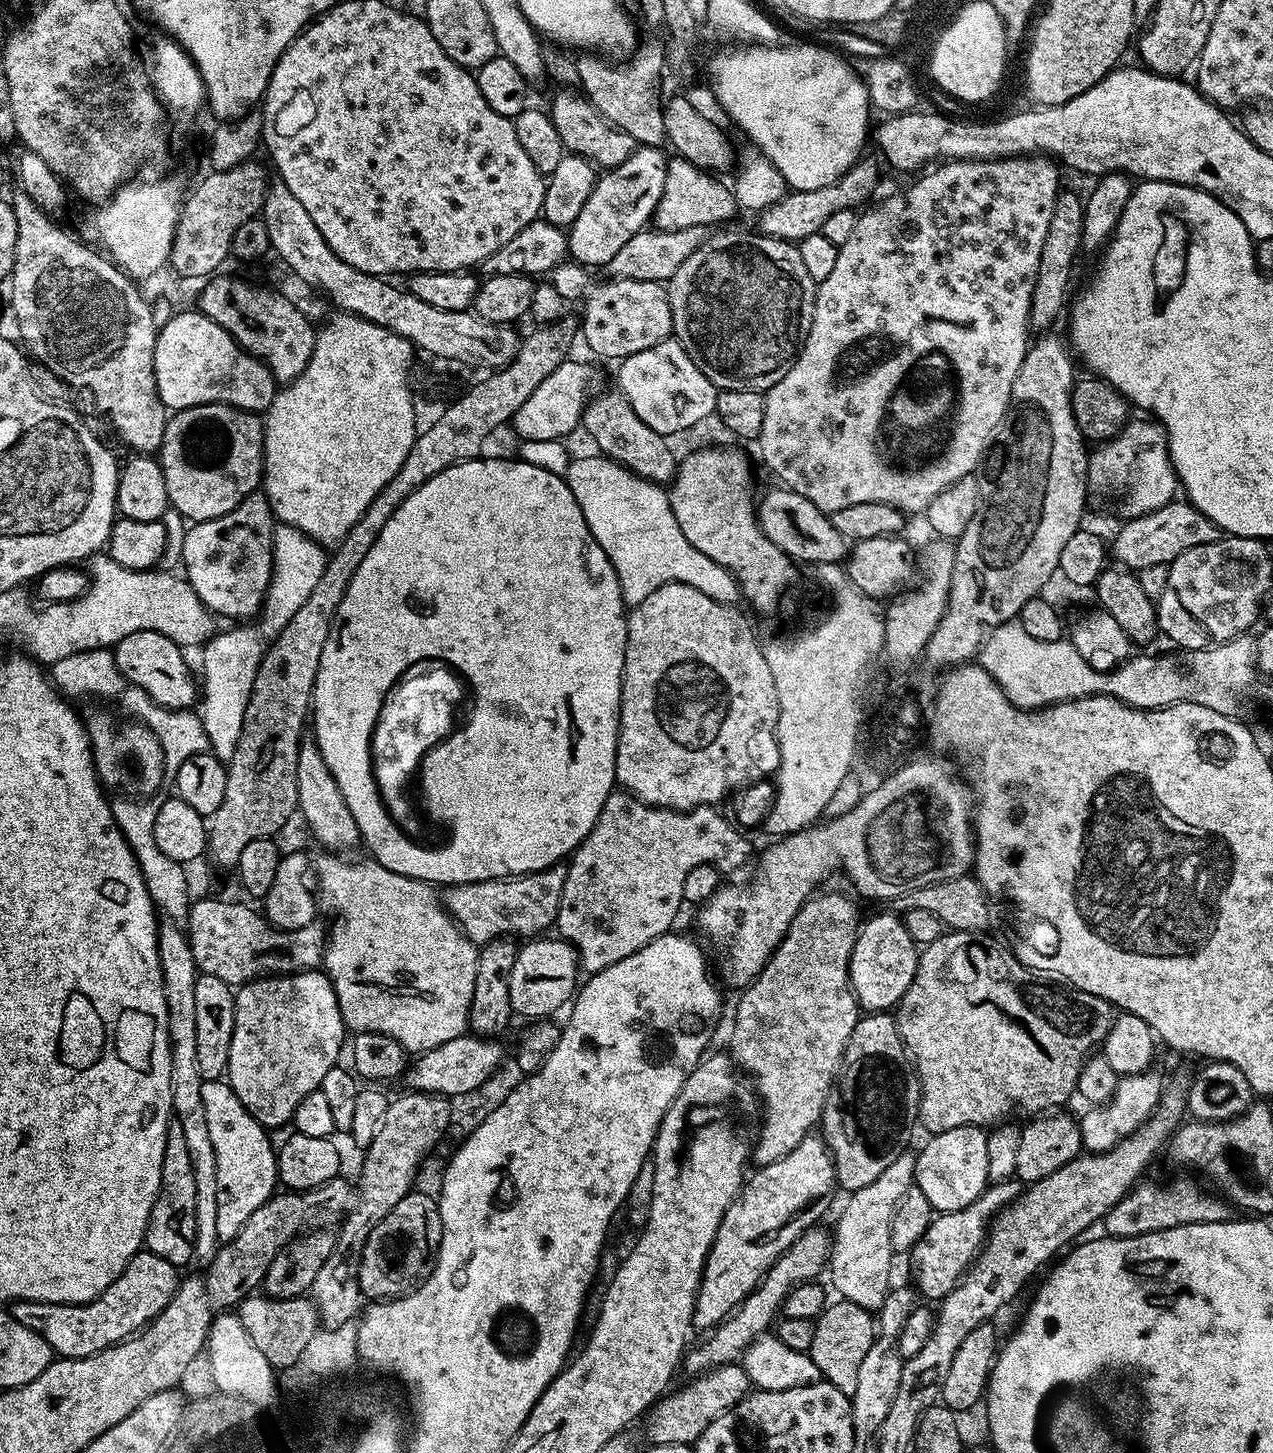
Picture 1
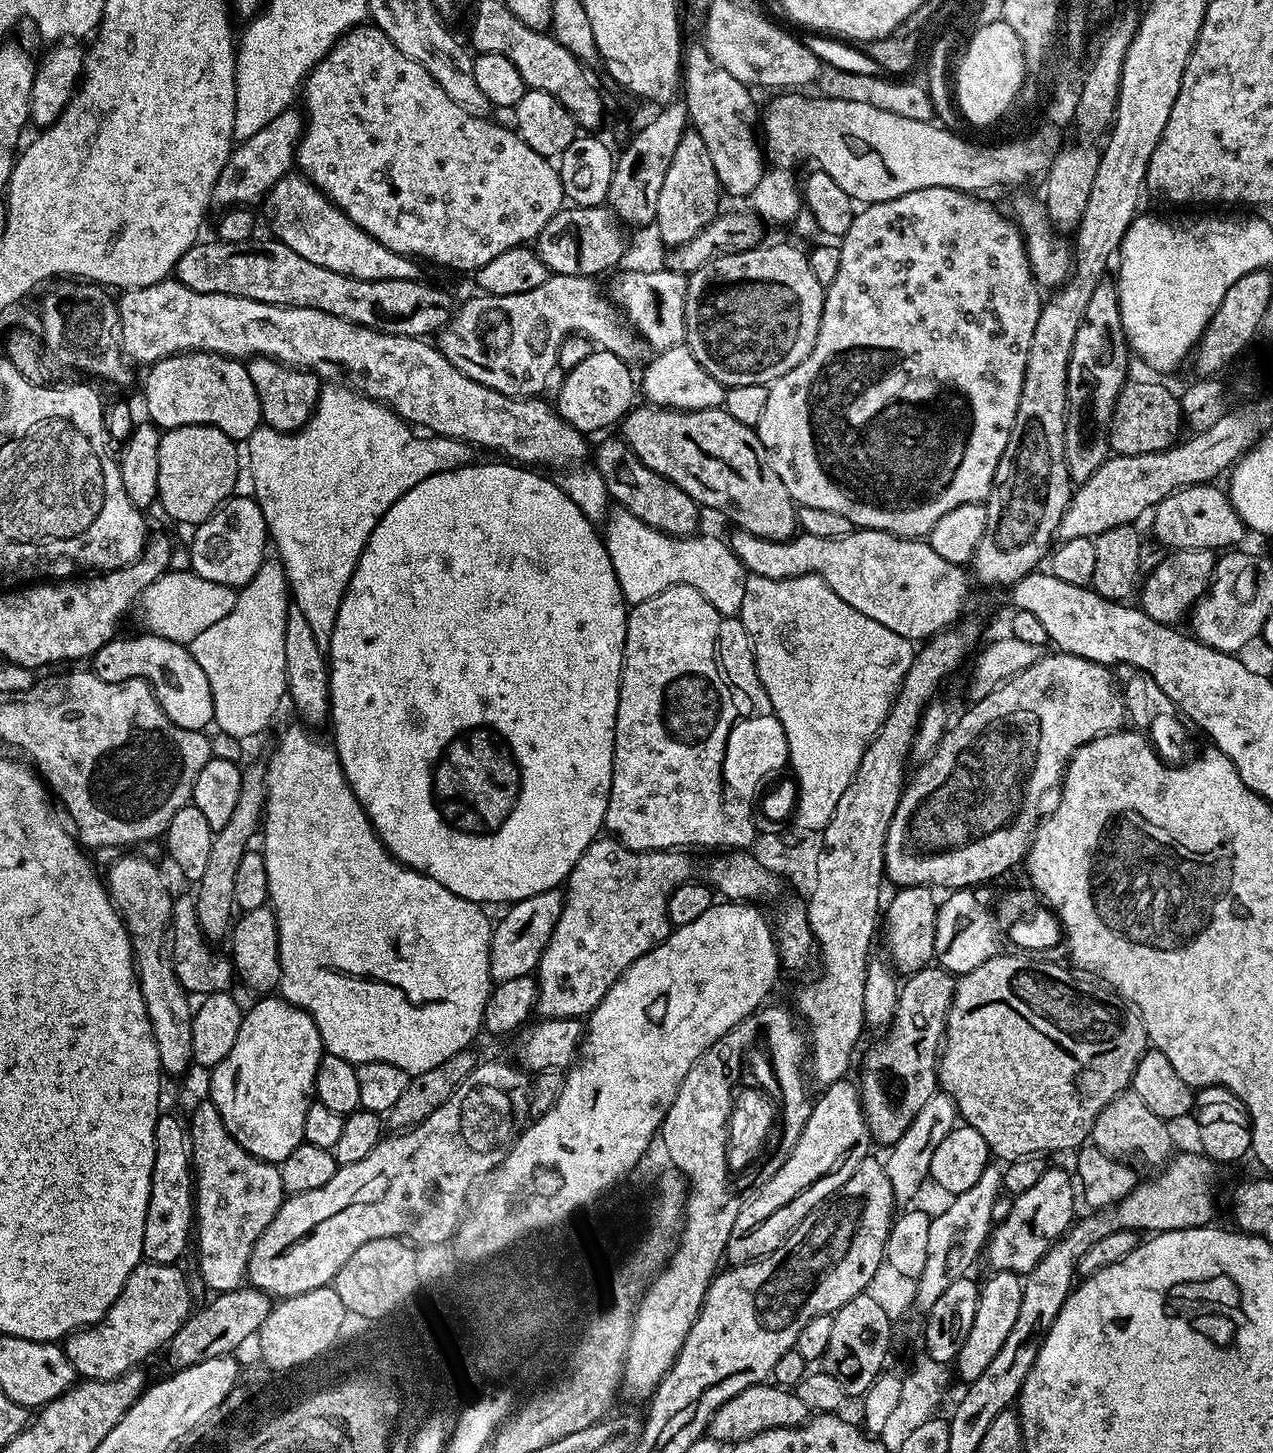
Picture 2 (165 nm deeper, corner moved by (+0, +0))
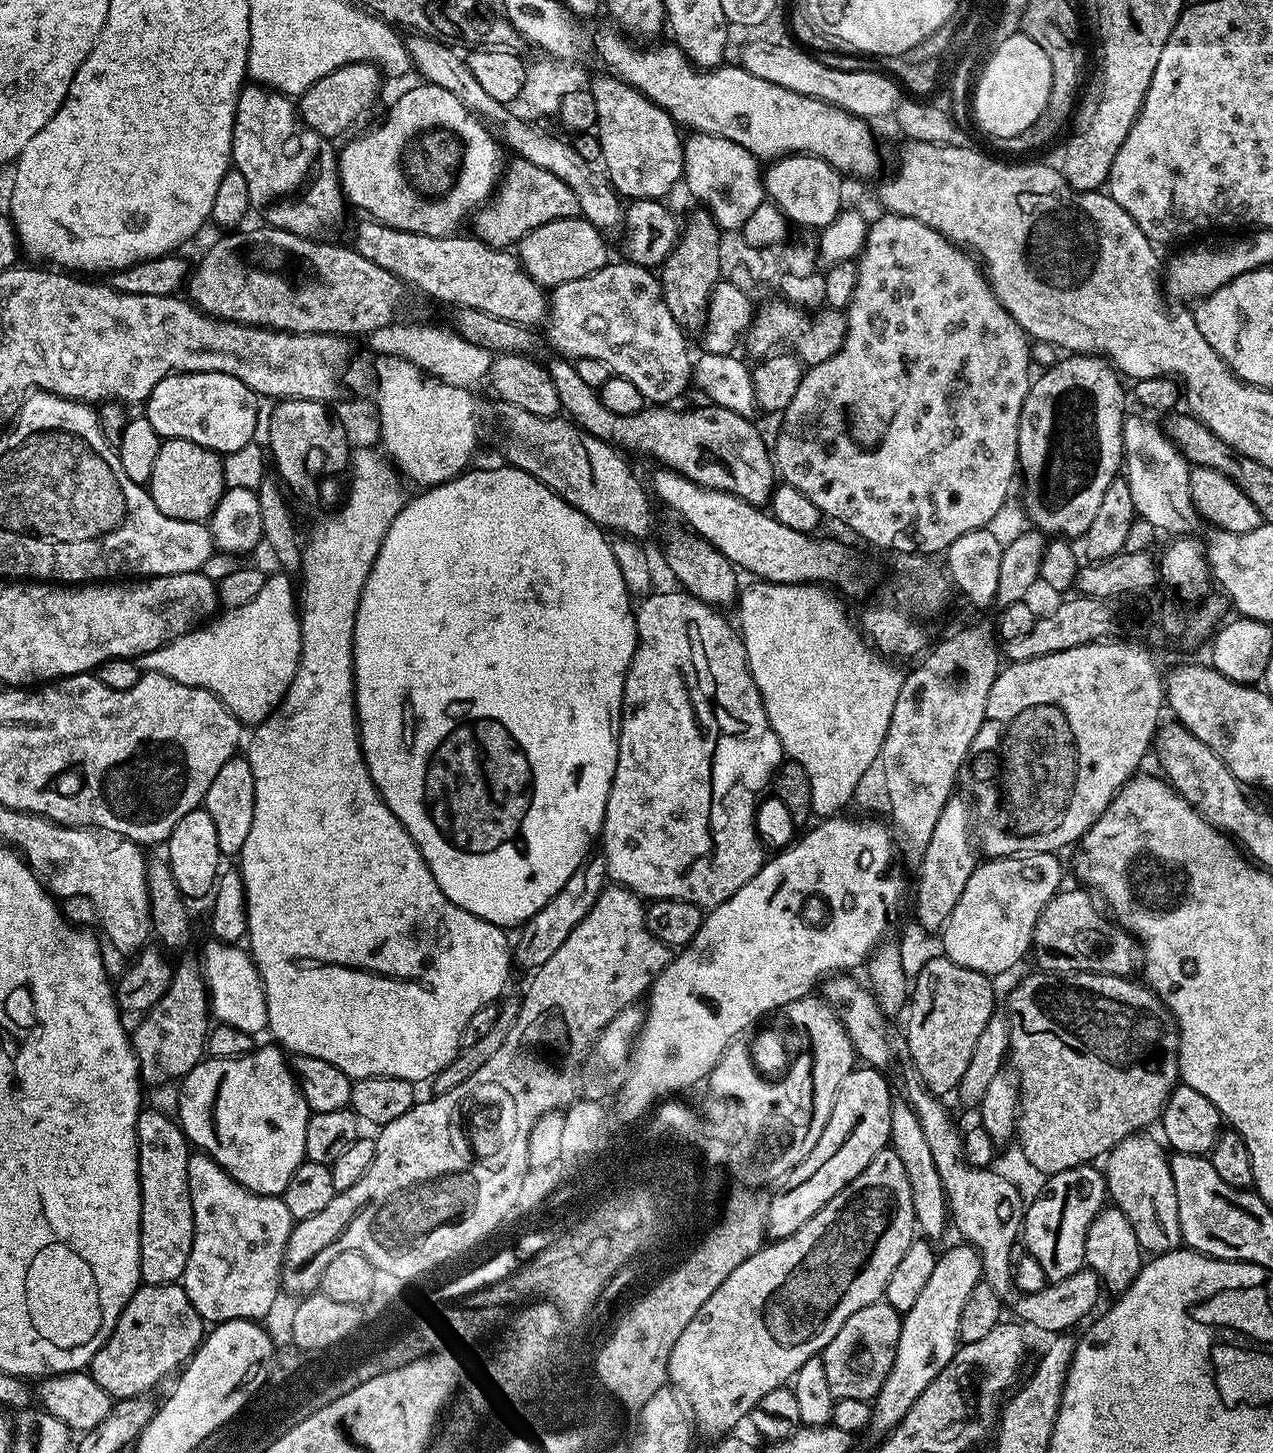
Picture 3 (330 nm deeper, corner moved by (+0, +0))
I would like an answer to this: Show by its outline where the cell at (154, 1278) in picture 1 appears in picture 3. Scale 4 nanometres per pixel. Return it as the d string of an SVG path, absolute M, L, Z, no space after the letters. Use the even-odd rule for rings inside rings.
M177 1282L175 1284L146 1284L141 1283L140 1287L136 1289L135 1294L130 1298L130 1302L126 1302L126 1306L122 1310L122 1314L118 1318L118 1322L114 1326L114 1330L110 1334L110 1338L98 1350L98 1354L94 1354L90 1365L90 1374L94 1378L94 1382L98 1382L98 1386L102 1386L102 1390L106 1390L108 1395L116 1400L125 1400L126 1398L134 1398L135 1396L147 1396L156 1388L168 1375L179 1373L183 1365L187 1364L192 1359L192 1353L200 1347L200 1341L206 1335L205 1321L200 1319L198 1310L194 1310L194 1306L190 1302L190 1298L186 1294L183 1283Z

